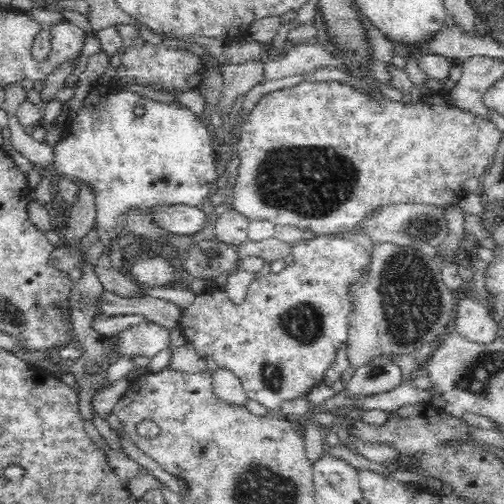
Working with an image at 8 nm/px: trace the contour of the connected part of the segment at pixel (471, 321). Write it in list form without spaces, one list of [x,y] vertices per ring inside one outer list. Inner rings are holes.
[[[473,294],[457,298],[456,303],[451,326],[454,332],[477,343],[492,342],[500,335],[494,316]]]

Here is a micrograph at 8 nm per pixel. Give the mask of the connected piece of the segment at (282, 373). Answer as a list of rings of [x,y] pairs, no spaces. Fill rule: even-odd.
[[[317,235],[314,239],[293,244],[293,258],[293,265],[281,268],[279,273],[265,270],[261,278],[252,282],[242,304],[234,304],[224,289],[210,287],[183,310],[178,324],[200,356],[213,359],[220,369],[232,371],[242,381],[247,398],[265,406],[271,415],[275,415],[286,400],[306,397],[324,380],[324,372],[331,368],[336,350],[348,338],[348,316],[354,310],[354,299],[350,299],[351,285],[367,278],[372,253],[354,238]],[[300,326],[306,336],[298,336]]]

